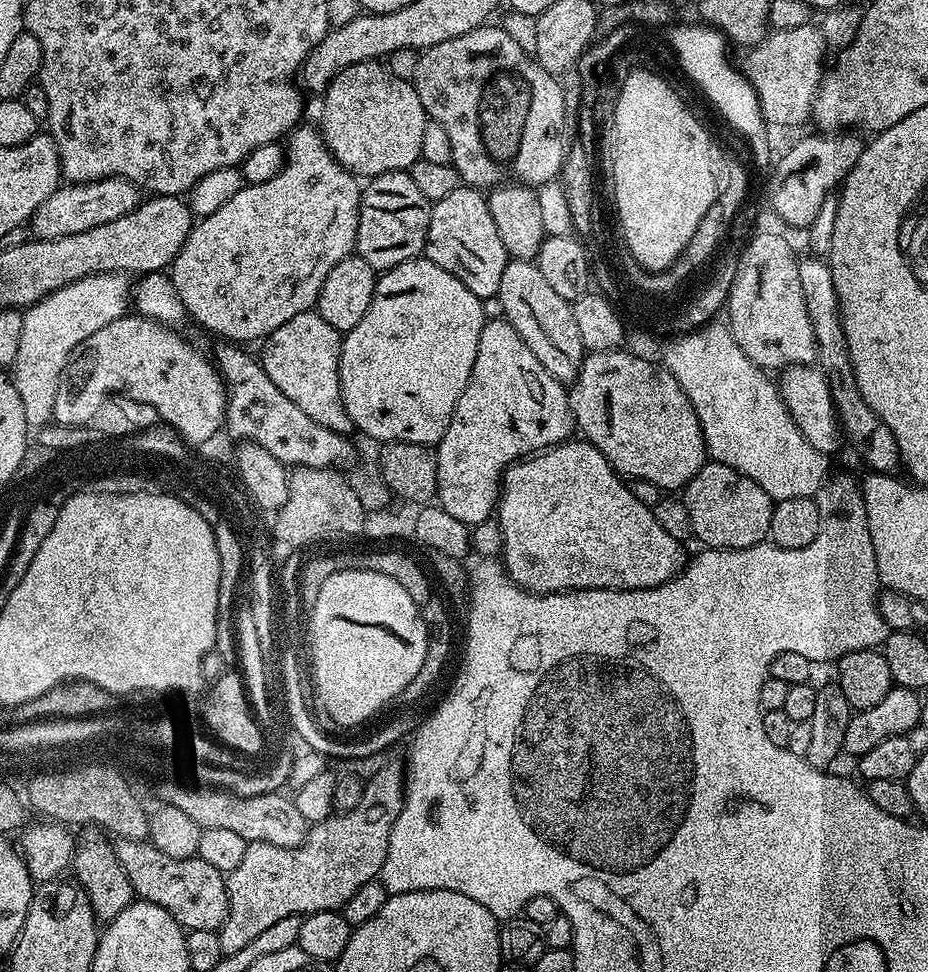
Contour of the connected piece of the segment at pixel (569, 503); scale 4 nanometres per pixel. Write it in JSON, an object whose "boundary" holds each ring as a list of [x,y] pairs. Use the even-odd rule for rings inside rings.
{"boundary":[[[583,438],[563,440],[506,468],[494,516],[500,522],[504,570],[527,592],[547,594],[587,588],[617,588],[629,592],[653,588],[679,576],[686,563],[685,545],[670,538],[670,534],[658,526],[655,511],[634,498],[631,487],[621,479],[611,462]]]}

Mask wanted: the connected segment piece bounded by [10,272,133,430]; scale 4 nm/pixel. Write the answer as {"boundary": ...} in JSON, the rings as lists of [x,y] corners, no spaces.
{"boundary":[[[99,272],[86,278],[78,278],[66,286],[56,288],[49,296],[36,304],[29,304],[24,312],[22,322],[22,343],[18,346],[18,358],[10,366],[12,384],[18,390],[18,398],[22,398],[22,414],[26,414],[29,429],[39,430],[44,425],[53,423],[54,402],[58,398],[64,376],[64,368],[69,367],[74,353],[90,334],[102,330],[102,326],[110,326],[118,318],[122,318],[130,308],[130,297],[133,285],[128,284],[129,277],[123,272]]]}

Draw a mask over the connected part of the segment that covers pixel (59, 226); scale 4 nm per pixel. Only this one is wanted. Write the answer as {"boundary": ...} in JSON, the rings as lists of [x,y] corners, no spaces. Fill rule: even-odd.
{"boundary":[[[111,176],[105,180],[91,180],[85,184],[61,183],[60,187],[34,210],[30,221],[32,235],[37,240],[70,238],[70,234],[82,234],[94,226],[114,222],[122,214],[130,214],[142,202],[141,189],[122,176]]]}

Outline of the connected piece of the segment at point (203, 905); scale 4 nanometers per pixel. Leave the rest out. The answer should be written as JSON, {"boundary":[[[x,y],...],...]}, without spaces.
{"boundary":[[[116,840],[114,847],[118,862],[122,862],[122,870],[126,870],[126,878],[130,878],[132,891],[139,899],[162,906],[188,932],[214,932],[224,924],[228,916],[226,876],[214,870],[210,862],[202,862],[197,855],[175,860],[142,840]]]}

